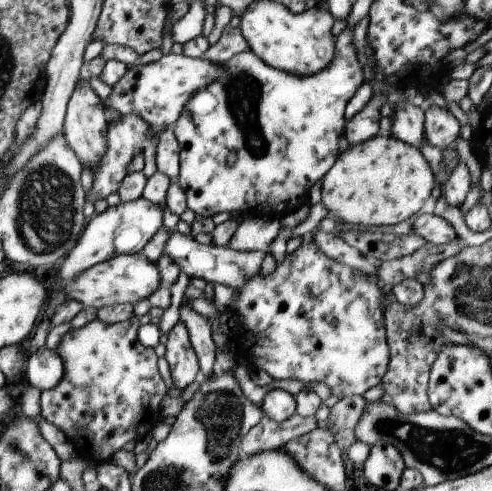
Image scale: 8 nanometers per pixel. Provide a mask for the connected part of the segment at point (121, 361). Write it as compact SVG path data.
M136 316L124 322L105 324L97 318L80 328L70 329L56 346L64 363L64 376L52 390L43 390L39 398L41 418L57 426L69 438L75 455L94 463L110 461L115 452L130 440L137 441L162 420L160 402L169 392L160 372L154 347L146 348L138 340L140 319Z

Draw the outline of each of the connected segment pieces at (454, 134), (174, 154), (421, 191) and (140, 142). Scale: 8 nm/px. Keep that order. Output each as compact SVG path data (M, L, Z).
M432 105L425 112L424 138L432 146L447 149L455 145L461 126L448 110Z
M172 126L160 131L154 160L157 170L175 182L180 172L180 157L179 144Z
M383 130L366 142L349 147L339 154L338 160L322 179L321 201L330 212L330 216L343 223L362 224L362 226L394 226L412 218L430 205L430 194L437 184L432 164L419 149L398 140Z
M128 114L128 116L120 115L116 122L108 125L108 134L106 134L106 154L102 156L98 168L93 171L93 186L92 190L85 195L88 202L96 202L96 200L106 199L112 192L116 192L120 188L122 179L128 174L128 164L134 160L134 156L138 156L143 152L148 143L148 130L150 125L146 120L142 120L136 114Z

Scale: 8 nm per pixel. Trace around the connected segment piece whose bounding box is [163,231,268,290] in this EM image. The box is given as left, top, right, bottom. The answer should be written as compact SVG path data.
M178 231L170 234L163 252L168 254L168 258L172 262L176 262L179 270L189 276L190 279L203 278L206 282L226 285L236 290L242 288L248 280L252 280L256 274L260 273L260 265L268 253L267 250L264 250L264 252L242 252L234 250L228 245L214 246L212 243L203 245L198 243L191 235L184 236Z

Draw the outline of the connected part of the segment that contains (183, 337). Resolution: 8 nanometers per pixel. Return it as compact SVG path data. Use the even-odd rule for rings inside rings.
M178 321L163 337L163 342L175 391L181 392L201 376L198 358L184 322Z

